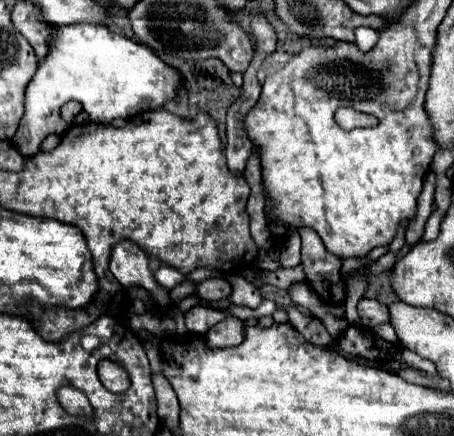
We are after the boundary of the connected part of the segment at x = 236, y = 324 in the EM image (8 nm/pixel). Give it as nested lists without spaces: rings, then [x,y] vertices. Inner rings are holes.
[[[228,316],[206,332],[206,340],[210,348],[238,346],[244,340],[244,322],[234,316]]]

